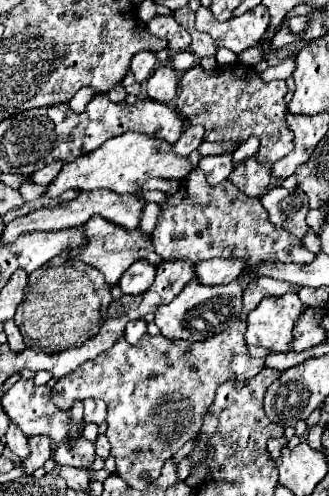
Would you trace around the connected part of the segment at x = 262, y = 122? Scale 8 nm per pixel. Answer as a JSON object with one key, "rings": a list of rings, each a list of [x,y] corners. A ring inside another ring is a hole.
{"rings":[[[242,63],[228,67],[216,67],[204,71],[200,65],[188,69],[180,79],[176,107],[188,125],[202,125],[206,129],[206,141],[236,141],[244,143],[248,137],[260,139],[256,157],[272,165],[294,149],[294,133],[286,125],[286,81],[264,83],[260,75]]]}

